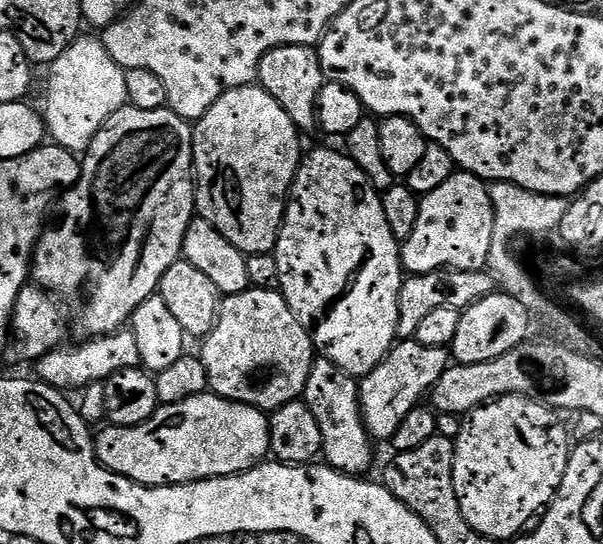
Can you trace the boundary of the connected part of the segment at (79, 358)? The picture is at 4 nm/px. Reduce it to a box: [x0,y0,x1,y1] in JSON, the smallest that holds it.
[34,329,141,393]

